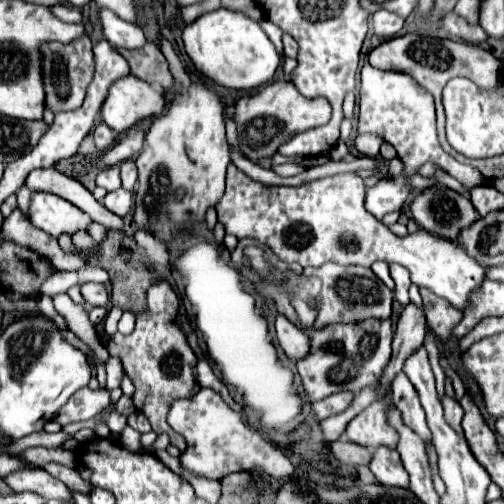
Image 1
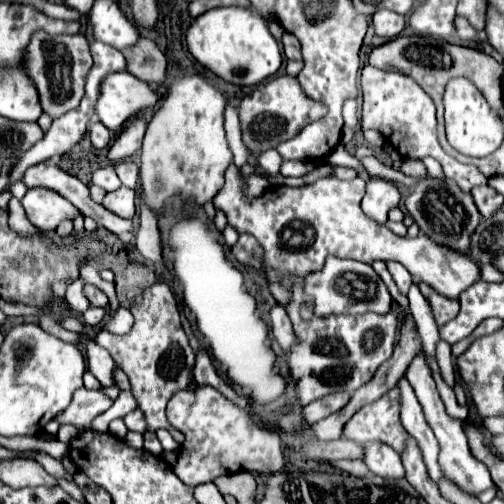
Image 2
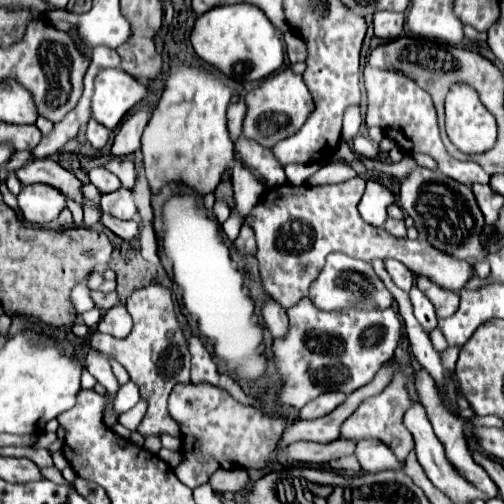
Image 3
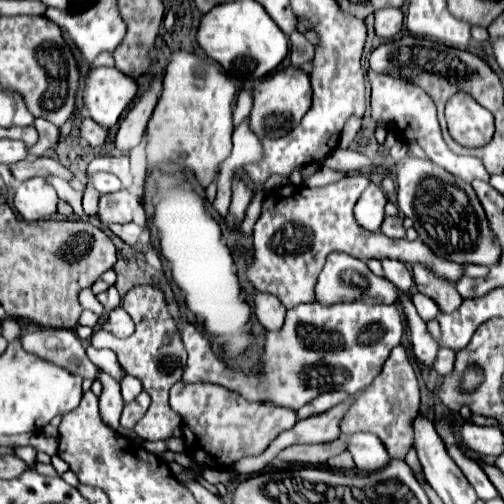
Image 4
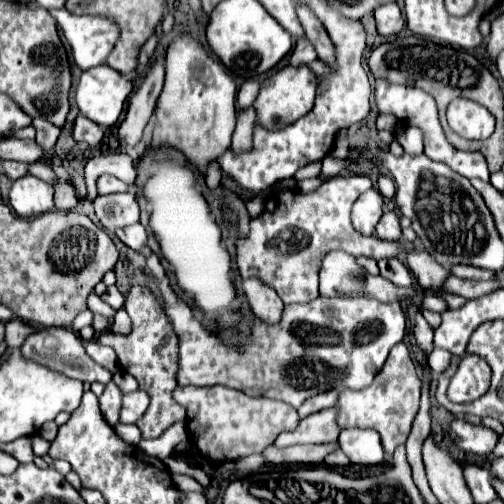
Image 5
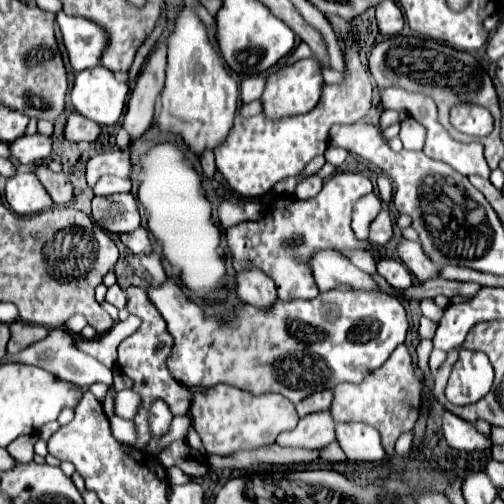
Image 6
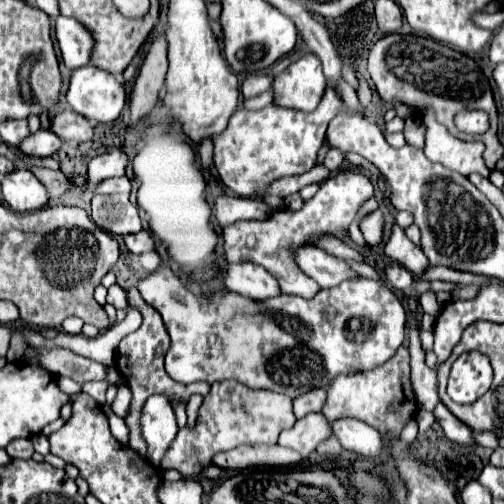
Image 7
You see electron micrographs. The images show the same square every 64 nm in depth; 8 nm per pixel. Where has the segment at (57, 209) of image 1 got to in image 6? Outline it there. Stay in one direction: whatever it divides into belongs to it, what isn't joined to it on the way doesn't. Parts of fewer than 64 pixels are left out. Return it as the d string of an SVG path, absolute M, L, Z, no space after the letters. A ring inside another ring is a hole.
M18 172L6 180L6 202L16 214L36 214L52 206L52 198L32 172Z

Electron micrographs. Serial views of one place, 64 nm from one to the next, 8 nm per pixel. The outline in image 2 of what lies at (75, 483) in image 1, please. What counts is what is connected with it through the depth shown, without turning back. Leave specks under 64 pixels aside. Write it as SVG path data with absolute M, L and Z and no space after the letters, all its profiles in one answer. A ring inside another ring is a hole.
M36 452L36 456L34 456L34 460L48 472L48 474L52 474L52 476L56 476L56 478L66 478L66 480L72 480L72 476L68 476L66 472L64 472L64 466L58 462L58 460L54 460L52 456L48 456L46 452Z

